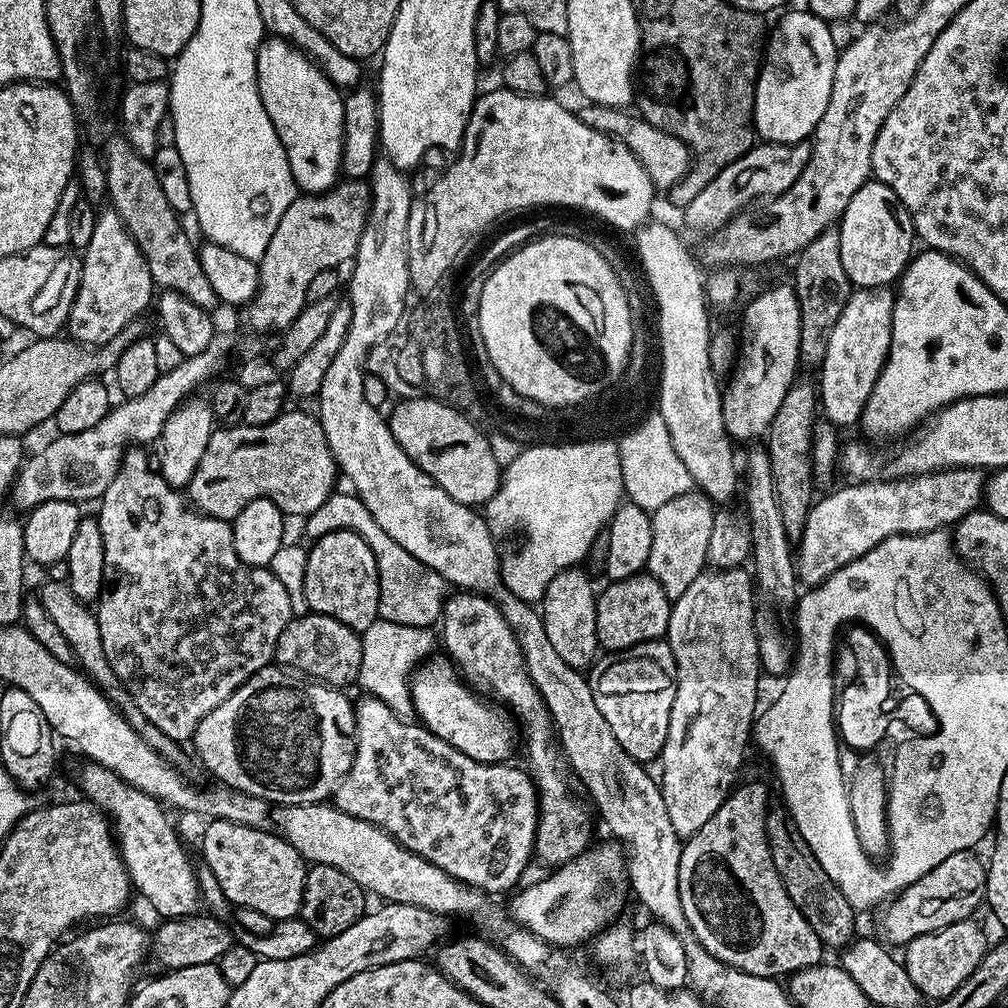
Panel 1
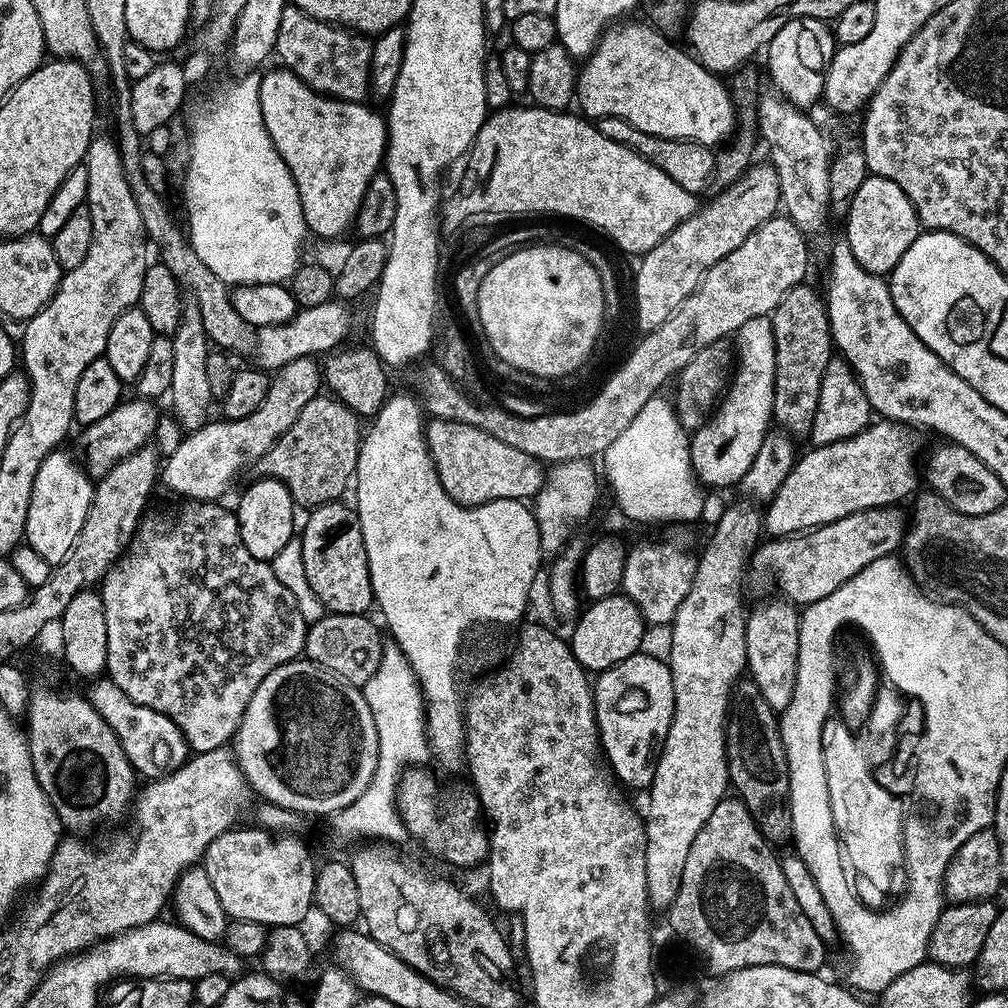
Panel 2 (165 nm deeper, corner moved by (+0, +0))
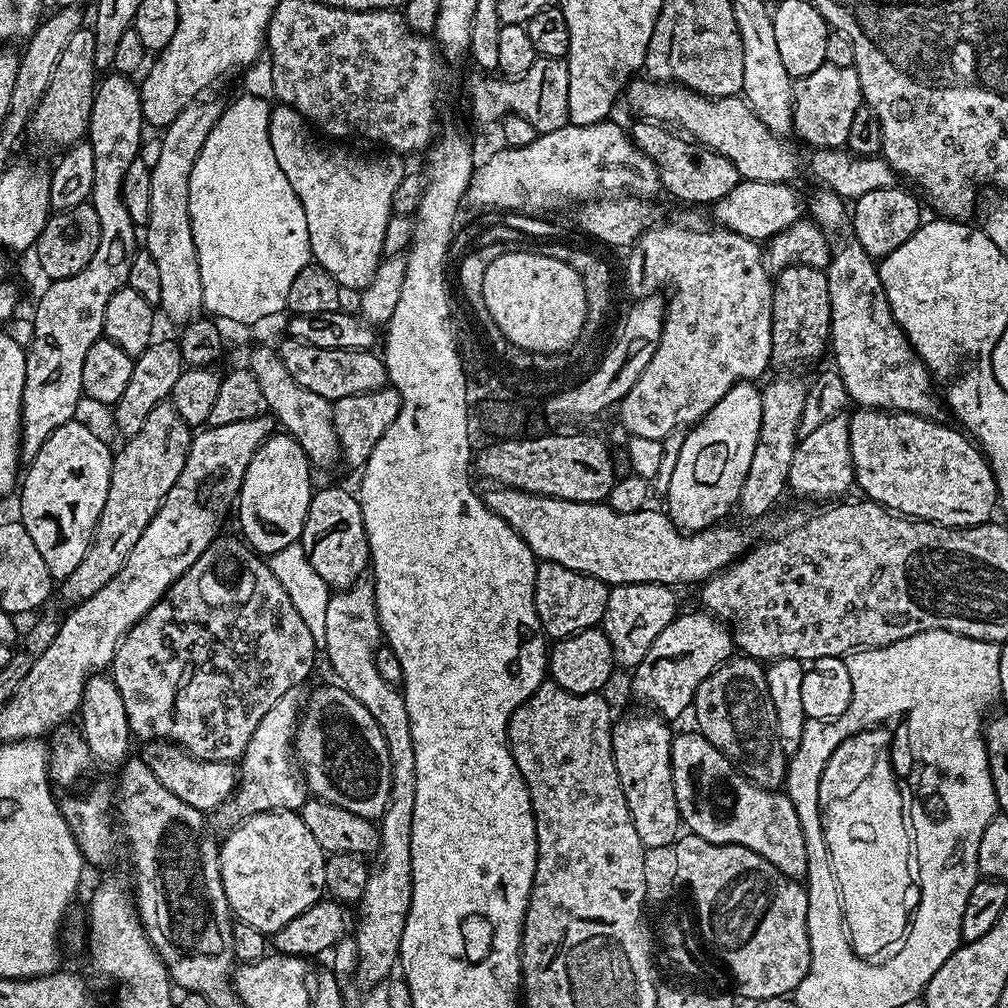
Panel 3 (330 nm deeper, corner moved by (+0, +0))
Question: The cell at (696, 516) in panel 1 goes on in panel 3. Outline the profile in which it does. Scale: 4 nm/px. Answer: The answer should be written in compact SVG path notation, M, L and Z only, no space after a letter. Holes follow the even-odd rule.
M618 584L609 591L602 627L610 638L612 653L622 669L634 670L646 658L646 650L678 615L676 596L666 584Z

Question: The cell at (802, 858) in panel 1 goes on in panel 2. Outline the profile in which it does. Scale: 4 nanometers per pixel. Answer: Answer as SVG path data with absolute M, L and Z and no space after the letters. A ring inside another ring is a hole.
M744 678L732 689L730 715L724 725L724 745L728 759L728 783L735 795L750 810L750 818L758 826L765 840L773 846L789 843L792 840L792 807L790 806L790 778L788 777L788 759L784 753L784 743L780 737L780 725L777 713L762 698L758 686L750 678Z

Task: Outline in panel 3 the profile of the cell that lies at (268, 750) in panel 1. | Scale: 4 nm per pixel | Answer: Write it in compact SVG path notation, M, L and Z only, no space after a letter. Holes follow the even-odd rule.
M339 686L320 688L313 696L309 695L300 713L294 748L298 753L304 781L308 783L309 793L315 799L342 806L342 810L354 810L354 814L373 822L379 821L384 815L392 782L390 750L386 750L386 738L382 738L378 722L374 722L370 710L366 710L366 706L358 702L358 698Z

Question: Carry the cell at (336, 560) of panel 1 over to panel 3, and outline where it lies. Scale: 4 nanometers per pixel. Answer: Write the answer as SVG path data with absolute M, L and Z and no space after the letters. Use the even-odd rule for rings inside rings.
M328 486L322 490L317 489L307 508L306 522L303 523L303 532L299 541L310 558L310 564L329 589L340 591L351 588L357 580L361 579L369 567L371 556L369 554L368 535L365 532L365 522L362 518L361 506L355 493L350 494L342 488Z

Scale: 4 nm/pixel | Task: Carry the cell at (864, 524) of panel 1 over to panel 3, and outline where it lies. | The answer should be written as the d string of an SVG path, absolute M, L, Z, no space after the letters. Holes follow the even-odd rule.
M707 611L688 612L677 615L675 620L654 638L650 650L646 650L646 658L634 669L636 676L632 680L632 688L652 708L657 708L665 721L673 722L684 711L693 707L696 691L702 682L720 664L732 659L734 641L731 631L717 617Z

